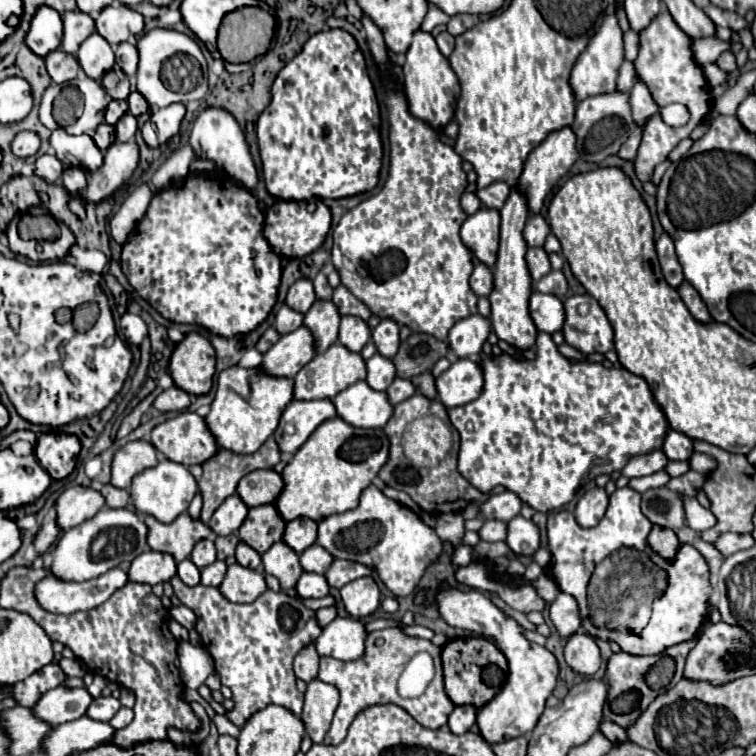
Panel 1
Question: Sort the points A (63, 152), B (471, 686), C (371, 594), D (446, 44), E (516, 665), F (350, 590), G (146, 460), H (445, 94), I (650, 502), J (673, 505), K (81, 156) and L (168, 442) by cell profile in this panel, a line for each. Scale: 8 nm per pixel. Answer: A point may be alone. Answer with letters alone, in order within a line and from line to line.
A K
B
C F
D
E
G
H
I J
L

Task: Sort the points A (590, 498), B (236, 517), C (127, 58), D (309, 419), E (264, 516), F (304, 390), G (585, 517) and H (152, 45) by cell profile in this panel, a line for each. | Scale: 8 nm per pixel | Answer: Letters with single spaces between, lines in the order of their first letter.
A G
B
C
D
E
F
H

